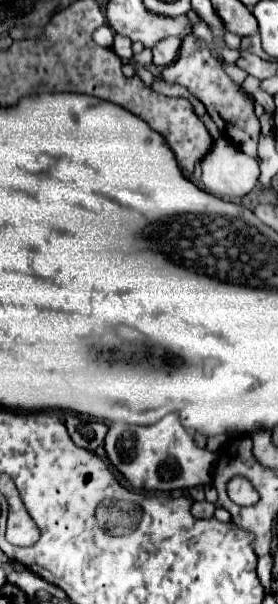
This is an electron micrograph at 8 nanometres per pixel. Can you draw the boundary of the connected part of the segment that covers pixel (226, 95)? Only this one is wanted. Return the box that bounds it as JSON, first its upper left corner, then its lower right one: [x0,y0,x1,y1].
[161,34,261,158]

